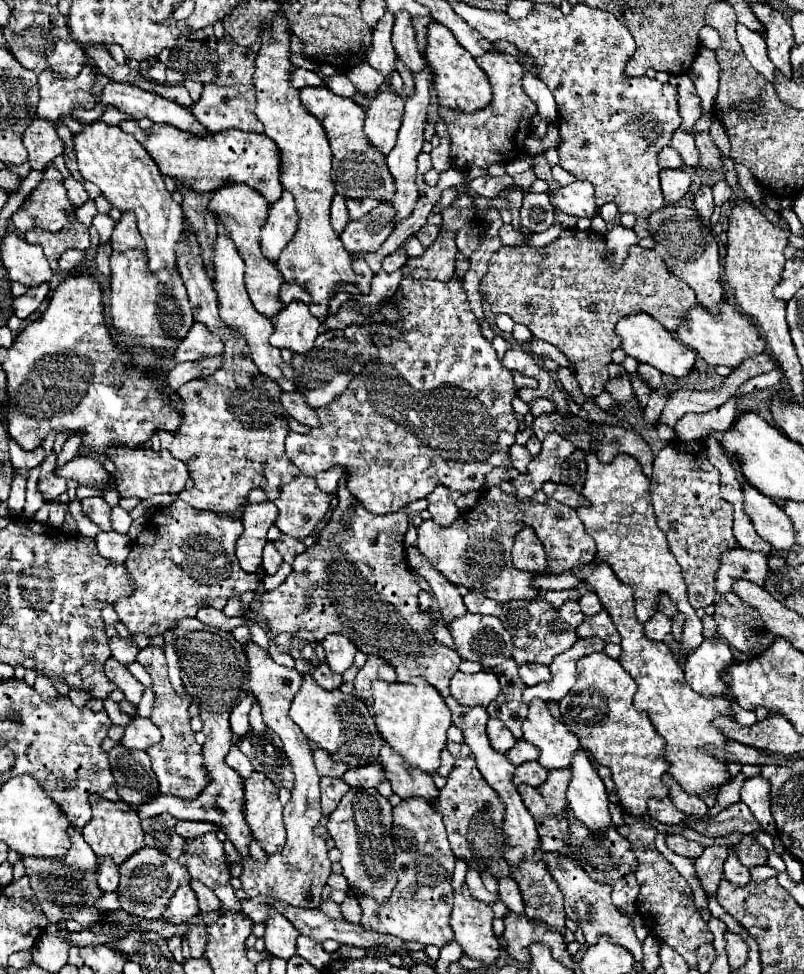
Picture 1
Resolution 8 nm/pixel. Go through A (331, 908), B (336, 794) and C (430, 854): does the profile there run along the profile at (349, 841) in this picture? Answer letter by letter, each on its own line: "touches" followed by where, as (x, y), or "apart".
A: apart
B: touches (338, 802)
C: touches (393, 866)

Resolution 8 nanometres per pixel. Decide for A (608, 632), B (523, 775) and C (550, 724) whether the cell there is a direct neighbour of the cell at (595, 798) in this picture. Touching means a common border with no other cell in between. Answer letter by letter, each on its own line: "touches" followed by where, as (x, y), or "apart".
A: apart
B: apart
C: touches (572, 757)

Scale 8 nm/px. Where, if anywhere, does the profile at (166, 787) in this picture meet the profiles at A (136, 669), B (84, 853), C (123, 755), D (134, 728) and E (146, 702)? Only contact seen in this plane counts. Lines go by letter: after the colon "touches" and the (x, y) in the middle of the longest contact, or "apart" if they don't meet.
A: touches (146, 673)
B: apart
C: touches (153, 771)
D: touches (160, 733)
E: touches (153, 702)

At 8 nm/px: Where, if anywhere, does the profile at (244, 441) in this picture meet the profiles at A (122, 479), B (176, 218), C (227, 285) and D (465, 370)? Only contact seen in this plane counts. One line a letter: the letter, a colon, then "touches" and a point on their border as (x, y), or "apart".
A: touches (178, 459)
B: touches (177, 242)
C: touches (250, 354)
D: touches (291, 461)

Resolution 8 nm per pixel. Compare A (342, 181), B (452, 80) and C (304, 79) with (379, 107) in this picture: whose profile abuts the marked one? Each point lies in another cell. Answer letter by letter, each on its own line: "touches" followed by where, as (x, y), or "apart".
A: touches (369, 139)
B: apart
C: apart

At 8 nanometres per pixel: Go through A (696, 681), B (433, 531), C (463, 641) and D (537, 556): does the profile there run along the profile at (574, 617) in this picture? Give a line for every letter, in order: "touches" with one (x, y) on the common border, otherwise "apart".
A: apart
B: touches (501, 601)
C: touches (500, 623)
D: apart

